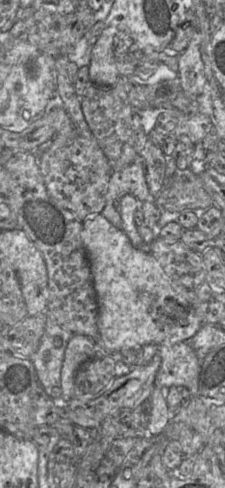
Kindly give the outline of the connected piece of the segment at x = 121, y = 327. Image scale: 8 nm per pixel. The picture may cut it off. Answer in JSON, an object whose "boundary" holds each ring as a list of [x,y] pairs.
{"boundary":[[[102,214],[83,222],[81,232],[98,303],[98,340],[105,351],[188,342],[200,330],[199,310],[181,295],[151,253],[134,247]]]}

